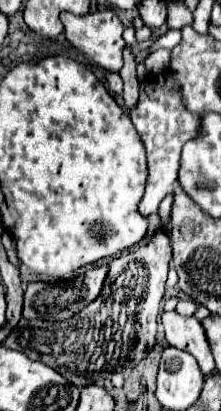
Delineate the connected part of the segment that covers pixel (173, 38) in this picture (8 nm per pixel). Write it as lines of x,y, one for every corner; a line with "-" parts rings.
167,31
163,37
159,37
153,45
153,49
159,49
159,47
165,47
165,49
173,49
175,45
179,45
181,41
181,31

